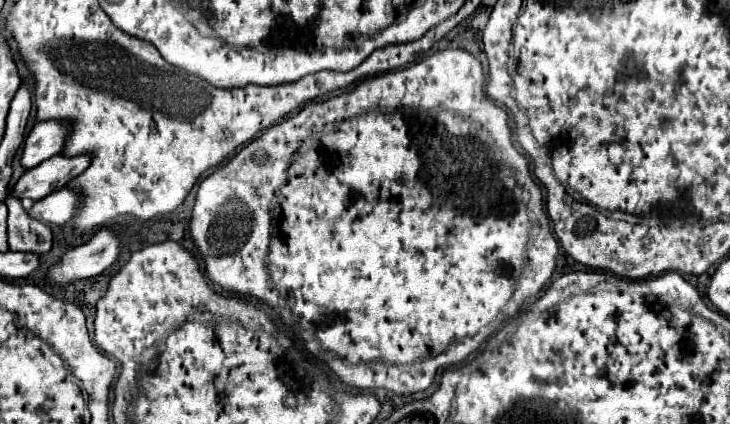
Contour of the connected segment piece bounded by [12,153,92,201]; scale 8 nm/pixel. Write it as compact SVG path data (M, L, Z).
M56 155L52 159L42 161L34 169L28 169L20 181L16 183L12 195L18 199L32 199L40 201L42 197L64 189L72 179L76 179L80 173L88 169L92 161L92 155L76 155L76 157L66 157L66 155Z

